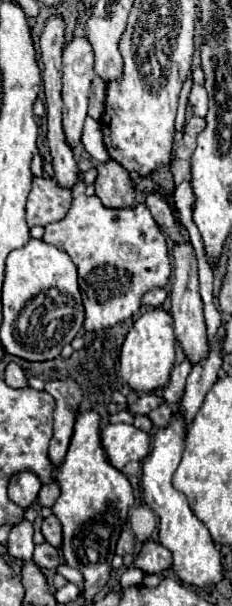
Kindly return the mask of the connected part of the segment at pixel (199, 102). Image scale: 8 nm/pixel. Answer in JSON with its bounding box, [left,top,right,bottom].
[189,85,209,117]

